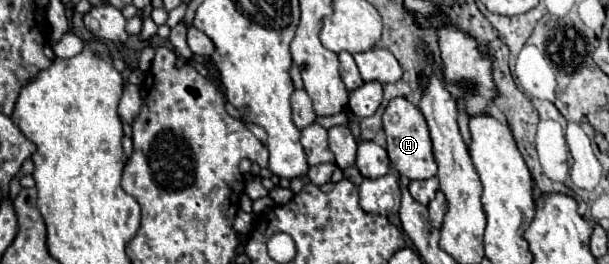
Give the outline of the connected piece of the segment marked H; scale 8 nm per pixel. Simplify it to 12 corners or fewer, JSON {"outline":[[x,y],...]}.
{"outline":[[389,100],[382,115],[386,150],[407,180],[437,174],[421,110]]}

